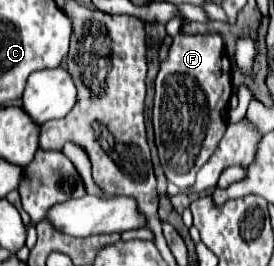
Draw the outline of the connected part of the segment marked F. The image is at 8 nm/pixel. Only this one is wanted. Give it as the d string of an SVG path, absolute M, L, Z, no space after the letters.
M178 32L172 42L170 56L160 64L156 76L156 96L154 96L154 134L160 154L160 162L168 182L176 184L182 192L192 188L198 170L216 152L226 126L228 126L228 100L232 96L232 62L226 56L224 40L218 32L186 36Z

